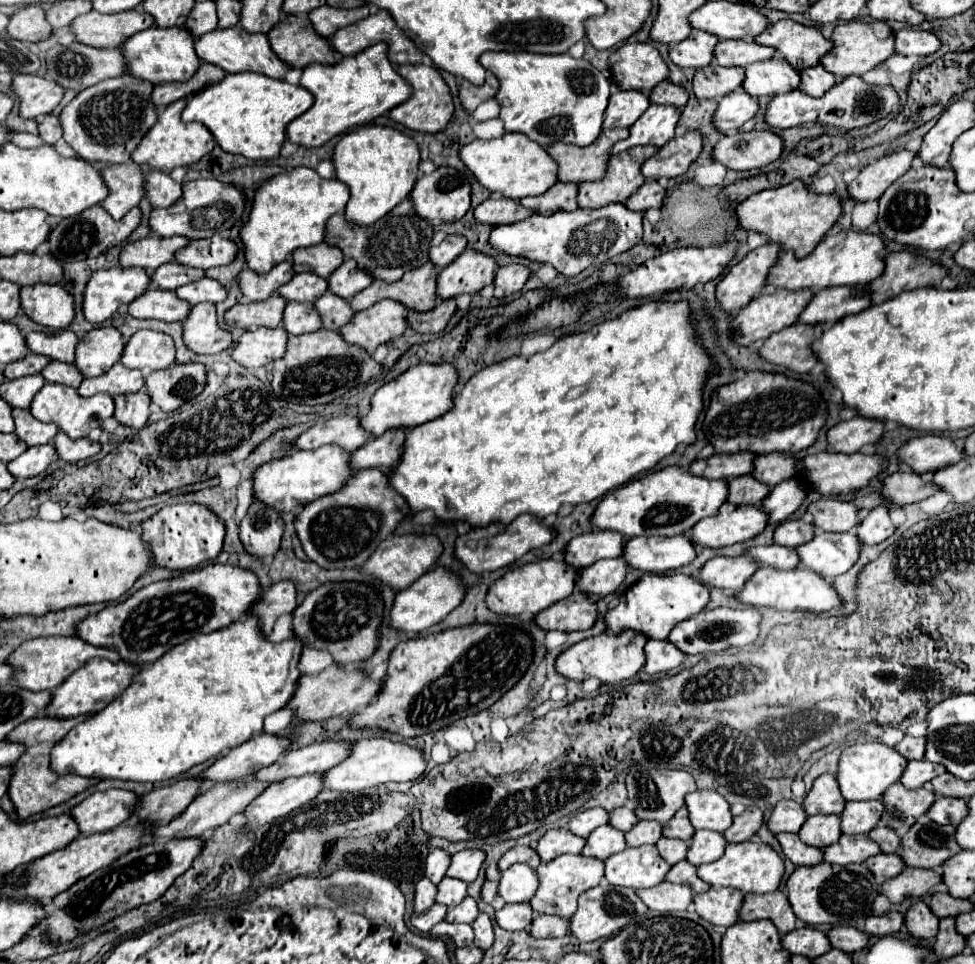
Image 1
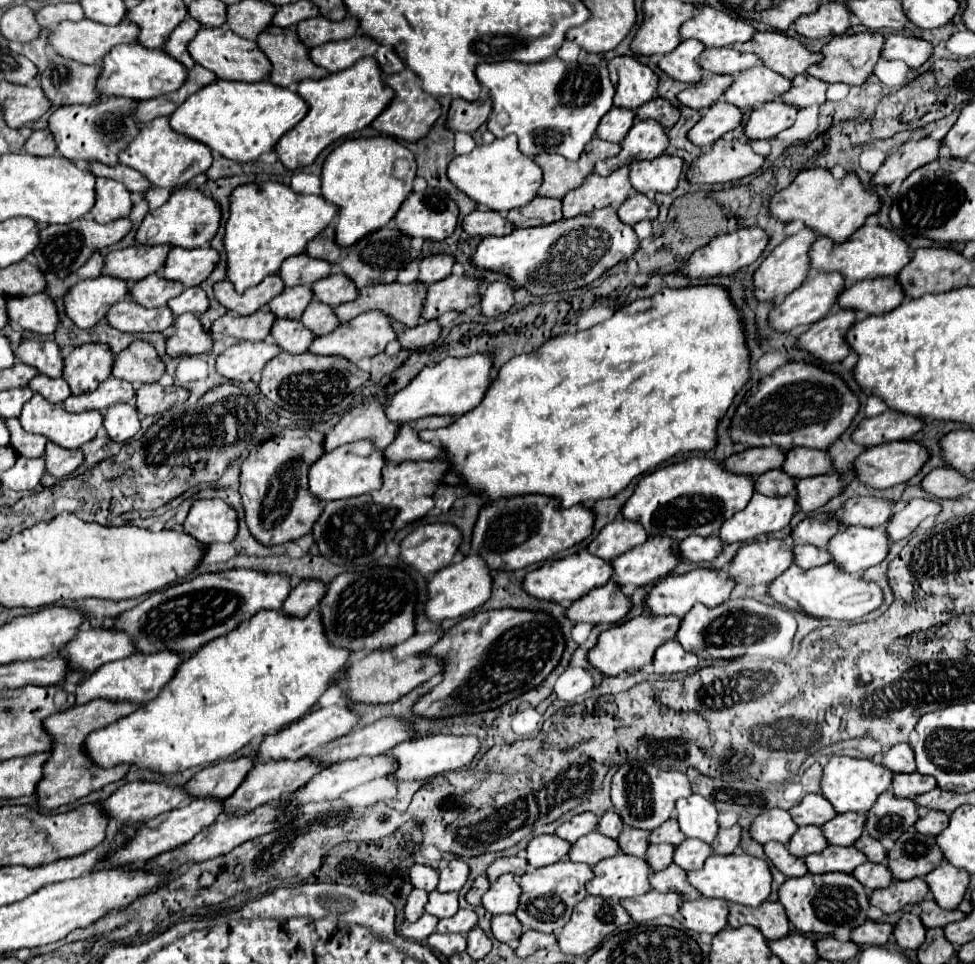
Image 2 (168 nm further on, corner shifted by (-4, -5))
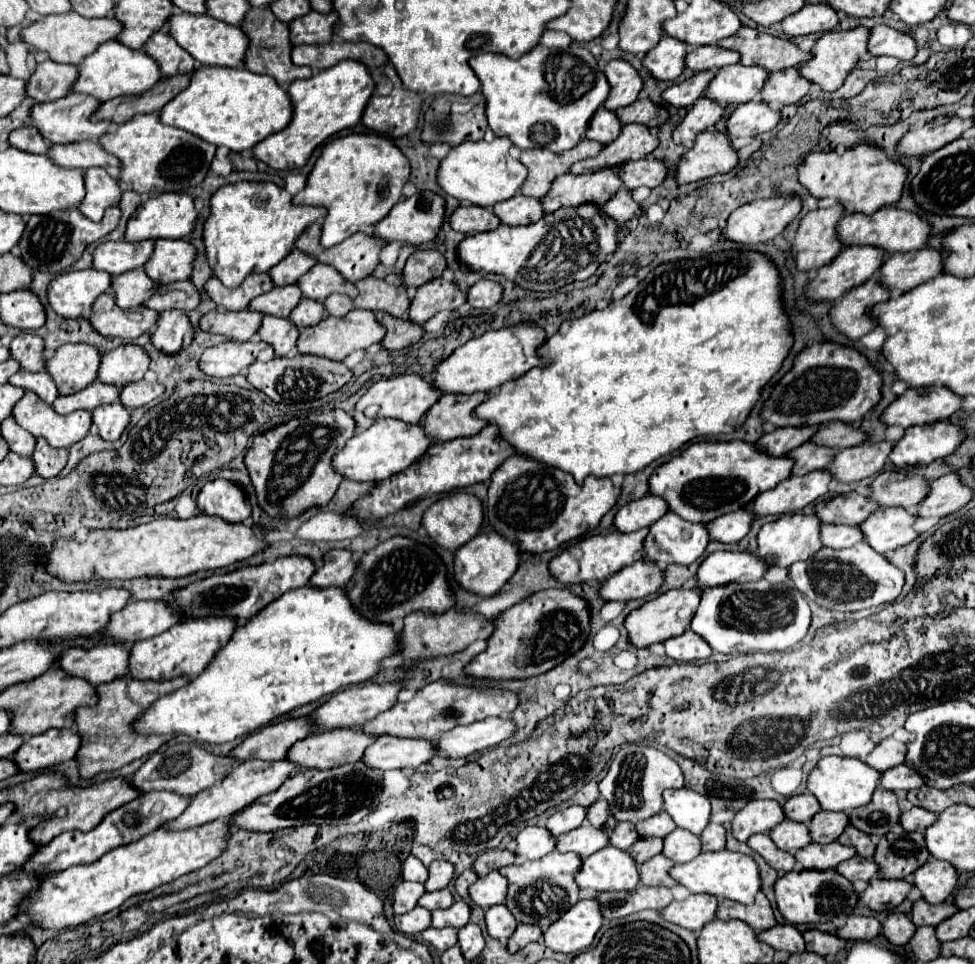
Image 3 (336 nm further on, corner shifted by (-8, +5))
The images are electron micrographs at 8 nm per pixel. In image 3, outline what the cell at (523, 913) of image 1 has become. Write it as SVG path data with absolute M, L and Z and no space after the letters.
M503 904L485 910L485 924L487 924L487 934L497 940L507 940L517 928L515 918L511 916L511 912L507 912L507 908L503 908Z

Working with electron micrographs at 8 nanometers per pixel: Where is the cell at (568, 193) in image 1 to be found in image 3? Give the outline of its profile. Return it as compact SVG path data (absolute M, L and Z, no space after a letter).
M515 194L509 200L497 202L493 206L493 214L501 220L501 224L523 226L523 224L535 224L545 212L541 210L541 204L537 198Z

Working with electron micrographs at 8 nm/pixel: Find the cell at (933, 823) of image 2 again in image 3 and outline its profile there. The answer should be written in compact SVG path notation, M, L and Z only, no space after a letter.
M911 808L899 816L899 824L903 826L905 832L917 832L917 830L923 832L929 824L935 822L935 816L937 814L927 812L923 808Z

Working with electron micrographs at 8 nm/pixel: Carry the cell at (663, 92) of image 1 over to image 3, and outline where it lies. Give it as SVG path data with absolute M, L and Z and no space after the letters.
M639 96L631 106L619 108L617 118L621 124L643 124L647 128L657 128L667 122L667 112L661 106L655 106L647 96Z

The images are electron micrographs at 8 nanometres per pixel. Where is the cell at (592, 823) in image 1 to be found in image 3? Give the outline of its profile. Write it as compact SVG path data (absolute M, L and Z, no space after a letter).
M569 806L569 808L557 810L547 818L545 828L553 836L559 836L561 832L569 832L573 828L579 828L583 824L583 820L585 820L585 814L587 814L587 810L583 806Z

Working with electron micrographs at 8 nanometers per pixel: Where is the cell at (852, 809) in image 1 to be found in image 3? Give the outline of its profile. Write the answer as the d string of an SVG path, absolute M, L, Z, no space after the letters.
M817 812L809 822L811 842L815 844L831 844L839 838L843 828L847 826L845 812Z

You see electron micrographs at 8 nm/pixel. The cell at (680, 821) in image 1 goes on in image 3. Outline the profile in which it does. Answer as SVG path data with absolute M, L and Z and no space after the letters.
M659 812L647 820L641 820L635 824L635 830L639 834L639 838L649 838L649 836L657 836L663 838L667 836L667 832L675 830L675 822L671 820L671 816L667 816L667 812Z

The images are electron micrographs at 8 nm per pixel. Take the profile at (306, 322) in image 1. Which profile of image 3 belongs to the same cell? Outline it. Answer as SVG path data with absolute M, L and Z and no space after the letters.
M263 316L257 336L273 346L275 356L291 356L295 350L295 340L299 338L299 328L295 328L287 318Z

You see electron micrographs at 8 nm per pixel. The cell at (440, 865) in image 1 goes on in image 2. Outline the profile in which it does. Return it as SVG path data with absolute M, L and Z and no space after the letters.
M415 864L411 868L409 878L411 878L411 884L415 888L423 888L427 892L433 892L437 888L437 884L439 884L439 870L435 870L429 864Z

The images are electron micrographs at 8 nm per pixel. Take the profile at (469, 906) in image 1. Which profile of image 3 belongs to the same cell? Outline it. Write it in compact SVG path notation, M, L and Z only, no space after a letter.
M457 900L453 902L453 906L449 906L447 910L433 910L431 912L431 926L433 928L445 928L445 926L451 926L451 928L463 928L467 922L469 922L469 906L463 902L463 900Z

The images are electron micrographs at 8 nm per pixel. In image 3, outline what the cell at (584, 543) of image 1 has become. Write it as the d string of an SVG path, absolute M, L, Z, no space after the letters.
M647 494L639 500L633 500L625 504L617 516L615 516L615 528L619 532L635 532L645 526L655 524L665 512L669 510L669 504L655 494Z

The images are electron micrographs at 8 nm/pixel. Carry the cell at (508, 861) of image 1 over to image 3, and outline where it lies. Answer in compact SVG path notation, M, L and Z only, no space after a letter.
M487 850L473 862L473 870L479 878L487 876L491 870L497 870L501 866L511 866L515 862L515 854L509 850Z

